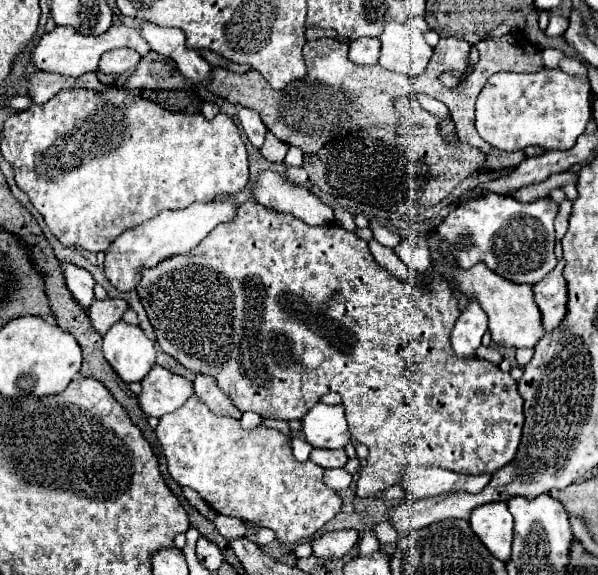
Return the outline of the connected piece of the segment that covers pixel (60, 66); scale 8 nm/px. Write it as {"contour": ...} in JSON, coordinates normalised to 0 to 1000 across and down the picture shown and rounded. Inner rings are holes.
{"contour":[[[191,42],[187,49],[181,49],[174,59],[167,63],[154,63],[154,59],[137,59],[120,45],[94,45],[84,56],[74,56],[74,63],[67,70],[60,70],[57,83],[50,83],[50,104],[60,118],[77,122],[77,125],[90,125],[90,129],[104,129],[104,132],[137,132],[144,125],[157,125],[164,115],[164,104],[174,90],[191,87],[191,83],[224,83],[234,90],[234,97],[244,97],[251,90],[247,73],[234,63],[234,56],[227,49],[207,45],[207,42]]]}

